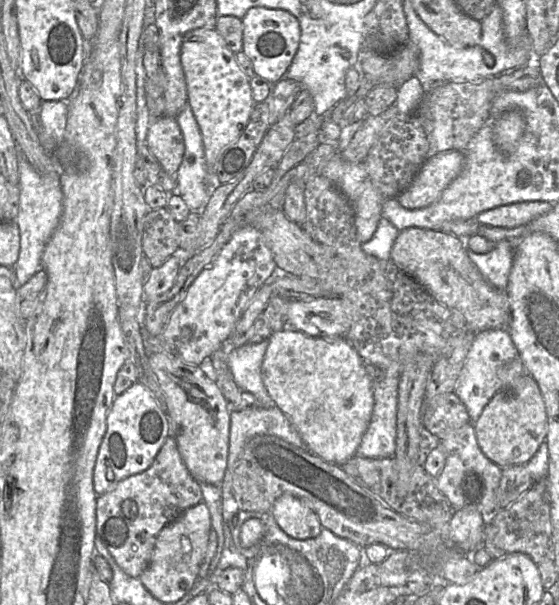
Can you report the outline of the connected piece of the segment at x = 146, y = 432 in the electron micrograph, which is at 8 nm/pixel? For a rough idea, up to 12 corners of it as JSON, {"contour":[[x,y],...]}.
{"contour":[[136,382],[116,396],[93,469],[104,495],[148,469],[167,414]]}

